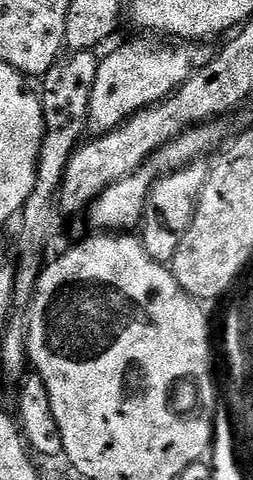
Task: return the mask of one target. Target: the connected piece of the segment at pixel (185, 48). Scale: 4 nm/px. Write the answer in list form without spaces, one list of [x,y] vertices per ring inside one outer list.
[[[132,41],[129,45],[118,46],[108,58],[105,56],[101,60],[98,75],[94,79],[94,91],[90,91],[88,108],[87,128],[93,134],[109,133],[138,111],[166,100],[210,60],[210,53],[200,43],[160,44],[164,45]]]

